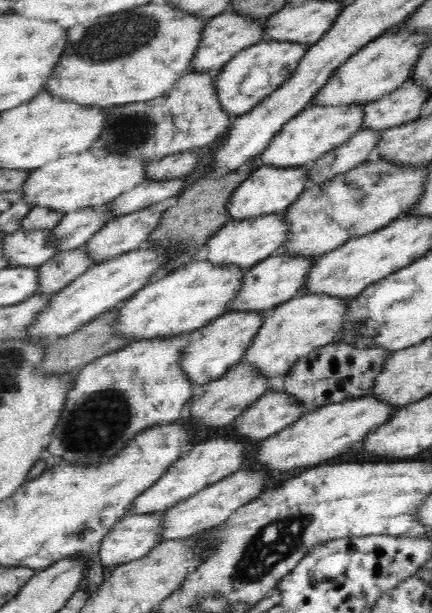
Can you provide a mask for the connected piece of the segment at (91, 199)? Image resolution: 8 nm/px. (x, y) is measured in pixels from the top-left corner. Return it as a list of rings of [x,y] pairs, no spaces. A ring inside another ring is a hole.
[[[92,146],[85,152],[63,156],[28,173],[18,190],[31,206],[49,209],[61,216],[84,211],[86,208],[105,207],[120,194],[129,192],[143,182],[145,161],[113,155]]]

